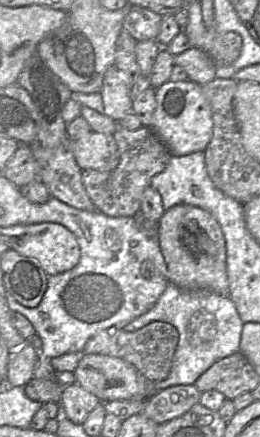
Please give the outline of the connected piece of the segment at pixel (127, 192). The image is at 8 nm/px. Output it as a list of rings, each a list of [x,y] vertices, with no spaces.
[[[118,126],[113,138],[118,147],[116,167],[110,171],[82,170],[82,183],[98,211],[110,217],[134,217],[140,212],[144,190],[153,176],[166,168],[172,155],[150,127],[128,130]]]

